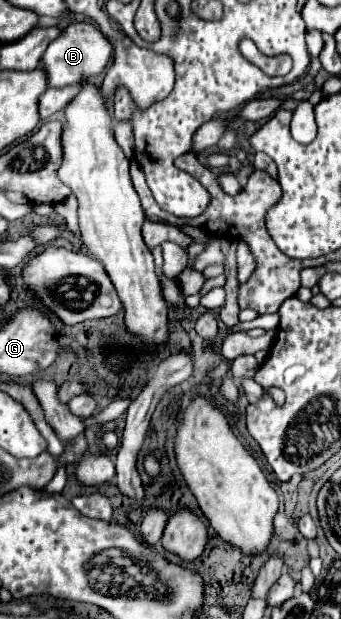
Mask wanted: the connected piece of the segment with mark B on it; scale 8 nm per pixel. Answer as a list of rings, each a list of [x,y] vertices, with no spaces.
[[[70,23],[62,35],[58,39],[54,39],[48,49],[44,51],[42,59],[40,59],[40,67],[44,69],[46,73],[46,79],[48,79],[48,85],[50,87],[64,87],[64,85],[72,85],[72,83],[78,83],[80,77],[96,77],[100,75],[110,57],[112,57],[112,45],[110,41],[90,23]]]

